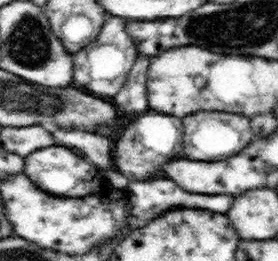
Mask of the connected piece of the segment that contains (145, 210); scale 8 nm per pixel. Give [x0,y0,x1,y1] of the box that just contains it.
[124,180,232,230]

